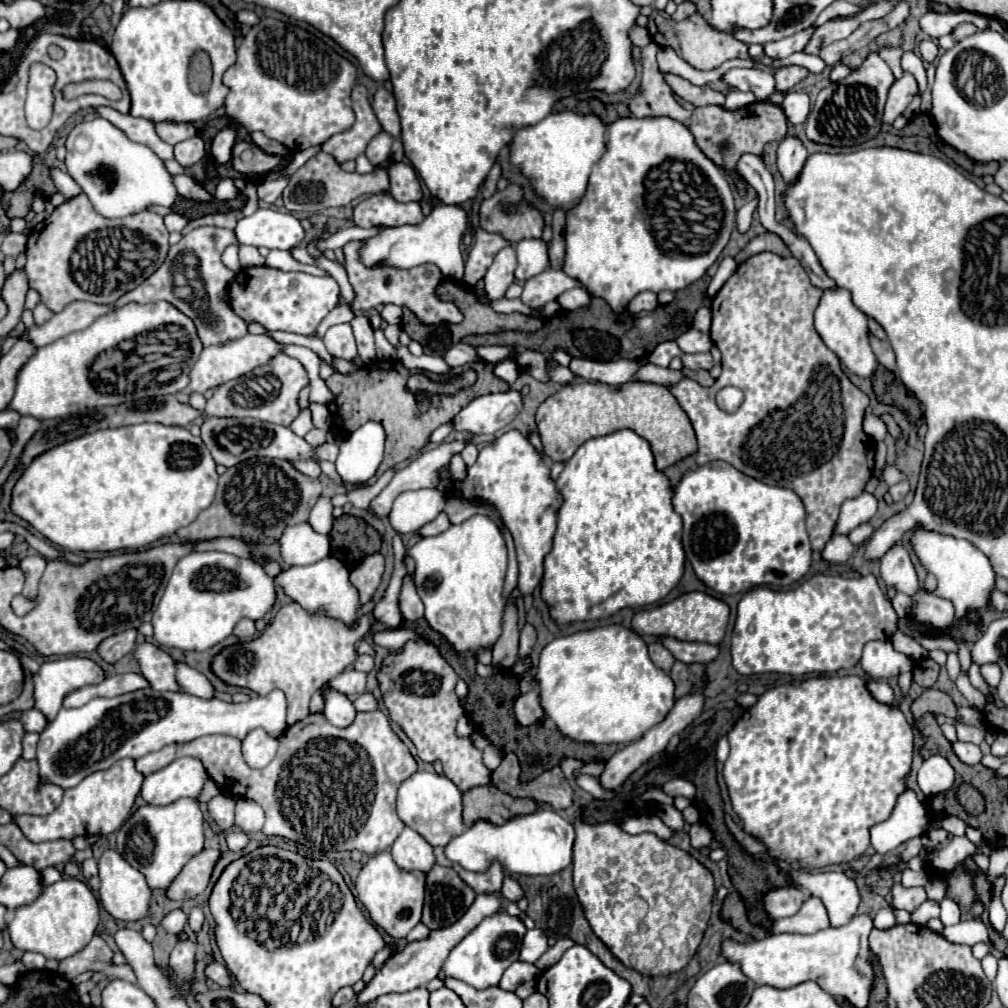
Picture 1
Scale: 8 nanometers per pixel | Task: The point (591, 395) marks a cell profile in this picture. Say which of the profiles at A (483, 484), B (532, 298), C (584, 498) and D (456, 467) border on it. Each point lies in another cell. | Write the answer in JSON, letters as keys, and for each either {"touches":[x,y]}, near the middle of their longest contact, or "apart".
{"A":{"touches":[546,457]},"B":"apart","C":{"touches":[614,432]},"D":"apart"}

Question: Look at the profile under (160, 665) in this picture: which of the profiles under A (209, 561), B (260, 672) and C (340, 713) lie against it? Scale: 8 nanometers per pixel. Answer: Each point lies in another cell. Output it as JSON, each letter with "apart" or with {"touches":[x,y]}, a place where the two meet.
{"A":{"touches":[159,645]},"B":"apart","C":"apart"}

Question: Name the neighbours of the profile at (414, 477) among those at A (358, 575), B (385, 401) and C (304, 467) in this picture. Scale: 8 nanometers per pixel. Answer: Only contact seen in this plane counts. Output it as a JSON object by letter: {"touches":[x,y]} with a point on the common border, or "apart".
{"A":"apart","B":{"touches":[419,453]},"C":"apart"}

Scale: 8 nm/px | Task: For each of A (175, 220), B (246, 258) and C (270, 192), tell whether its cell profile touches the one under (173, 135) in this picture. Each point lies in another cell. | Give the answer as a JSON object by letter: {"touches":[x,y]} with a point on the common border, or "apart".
{"A":"apart","B":"apart","C":"apart"}

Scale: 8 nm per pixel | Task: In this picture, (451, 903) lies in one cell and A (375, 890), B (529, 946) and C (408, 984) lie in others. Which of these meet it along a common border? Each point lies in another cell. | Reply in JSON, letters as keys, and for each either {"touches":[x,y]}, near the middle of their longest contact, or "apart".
{"A":{"touches":[424,896]},"B":"apart","C":{"touches":[458,918]}}

